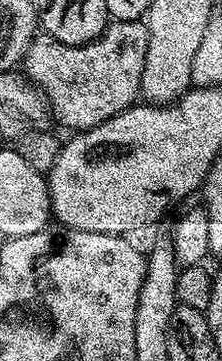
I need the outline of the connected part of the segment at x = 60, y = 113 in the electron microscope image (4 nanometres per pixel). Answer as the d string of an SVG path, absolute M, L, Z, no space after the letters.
M112 21L99 38L86 42L84 46L61 44L53 36L36 33L29 44L27 55L21 63L22 73L47 97L51 104L51 116L56 123L68 126L71 132L82 132L117 116L122 110L136 105L141 94L141 72L145 72L145 52L149 52L149 32L146 21Z

